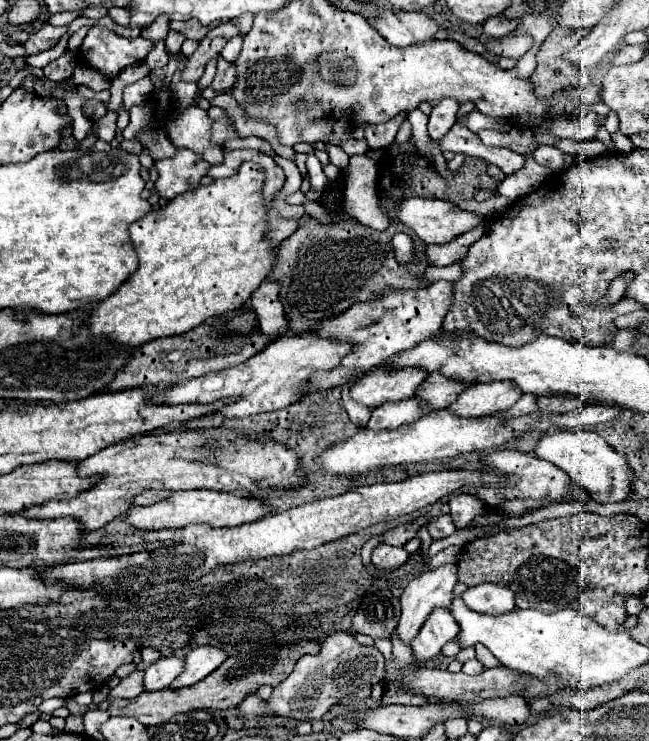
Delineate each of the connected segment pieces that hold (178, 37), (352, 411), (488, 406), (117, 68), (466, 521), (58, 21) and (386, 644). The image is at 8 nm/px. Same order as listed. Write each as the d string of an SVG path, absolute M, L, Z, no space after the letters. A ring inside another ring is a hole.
M170 30L170 32L168 32L168 36L166 36L166 48L168 48L170 52L180 52L180 46L182 46L182 42L184 42L184 40L186 40L186 36L184 36L184 34Z
M344 384L344 396L342 396L344 408L346 408L348 416L350 416L350 422L354 426L358 426L358 428L364 428L368 424L368 418L370 418L370 408L366 408L364 404L354 402L352 396L350 396L350 388L352 388L352 384Z
M500 380L498 384L472 384L448 410L464 418L480 418L512 408L520 396L522 390L510 380Z
M94 26L88 30L78 52L82 60L86 60L92 68L102 70L106 76L114 78L124 68L144 60L152 46L154 44L142 36L124 38L114 30Z
M456 496L448 502L450 512L454 518L460 518L460 528L468 528L472 524L474 518L478 518L478 514L482 516L486 512L486 504L482 500L478 500L476 496Z
M76 10L76 12L62 12L62 14L52 14L48 22L50 22L52 26L66 26L66 24L70 24L74 18L78 18L78 16L82 16L80 10Z
M380 638L380 640L374 640L374 646L384 654L386 666L388 666L392 662L392 640L390 638Z

